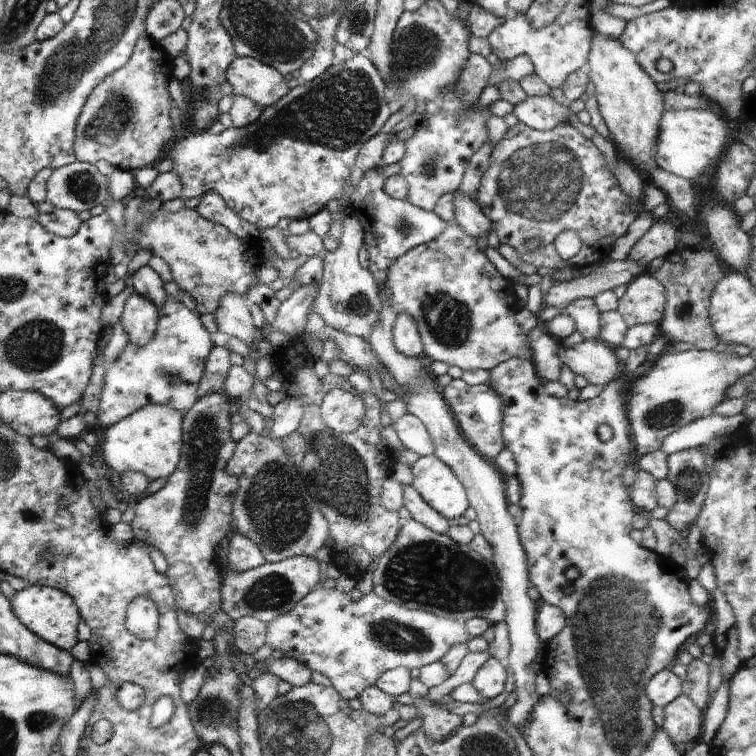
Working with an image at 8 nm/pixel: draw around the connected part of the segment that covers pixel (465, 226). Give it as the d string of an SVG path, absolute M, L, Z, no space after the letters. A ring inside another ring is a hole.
M459 190L452 193L455 207L455 221L467 236L478 239L491 231L491 221L481 212L478 204Z

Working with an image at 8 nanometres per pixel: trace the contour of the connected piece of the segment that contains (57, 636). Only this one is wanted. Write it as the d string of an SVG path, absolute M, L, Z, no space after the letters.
M33 585L20 592L10 592L13 614L28 630L41 640L61 650L70 651L78 642L78 624L81 622L74 600L62 590Z

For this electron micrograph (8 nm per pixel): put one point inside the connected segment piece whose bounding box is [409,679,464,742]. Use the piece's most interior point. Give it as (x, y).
(438, 724)

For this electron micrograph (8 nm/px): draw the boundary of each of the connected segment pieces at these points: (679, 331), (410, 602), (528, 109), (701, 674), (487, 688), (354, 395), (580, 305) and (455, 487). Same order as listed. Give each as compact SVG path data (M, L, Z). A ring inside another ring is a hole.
M679 246L666 258L664 264L652 273L666 288L665 312L658 326L671 344L687 342L693 344L696 349L711 350L721 343L709 318L714 288L725 276L718 260L718 254L711 247L696 251L691 247Z
M413 519L404 521L392 547L378 560L372 581L373 592L377 596L408 609L464 622L475 617L481 617L489 624L505 621L506 610L501 600L501 581L492 560L485 560L467 545L457 544L447 535L437 534Z
M552 96L527 97L514 108L519 123L538 131L550 131L569 122L569 109Z
M693 658L687 666L687 673L681 685L682 694L688 696L690 701L704 713L711 700L708 690L709 667L700 658Z
M491 657L476 672L471 684L484 699L493 699L504 691L507 676L507 668L495 657Z
M336 388L328 392L322 401L322 422L333 432L349 434L363 423L365 405L359 393Z
M590 298L575 299L563 311L575 323L575 330L580 333L584 341L599 339L601 330L601 313Z
M427 455L419 457L410 468L414 475L414 482L411 486L436 513L446 519L454 519L464 515L469 507L464 486L444 462L441 462L435 455Z

